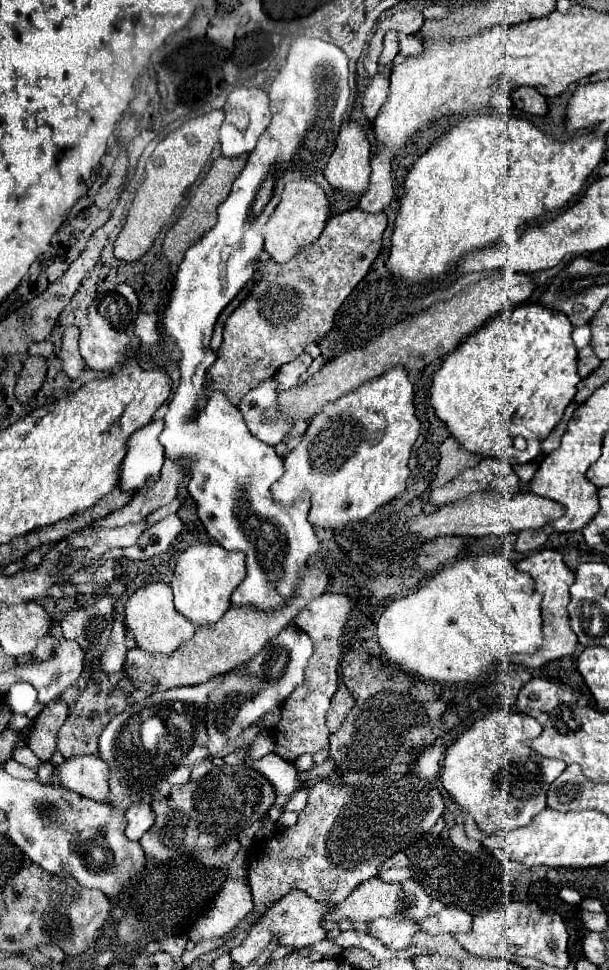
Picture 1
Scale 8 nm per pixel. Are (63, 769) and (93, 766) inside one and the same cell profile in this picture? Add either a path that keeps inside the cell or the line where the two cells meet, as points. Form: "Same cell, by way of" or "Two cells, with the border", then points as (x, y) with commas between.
Same cell, by way of (79, 781)

